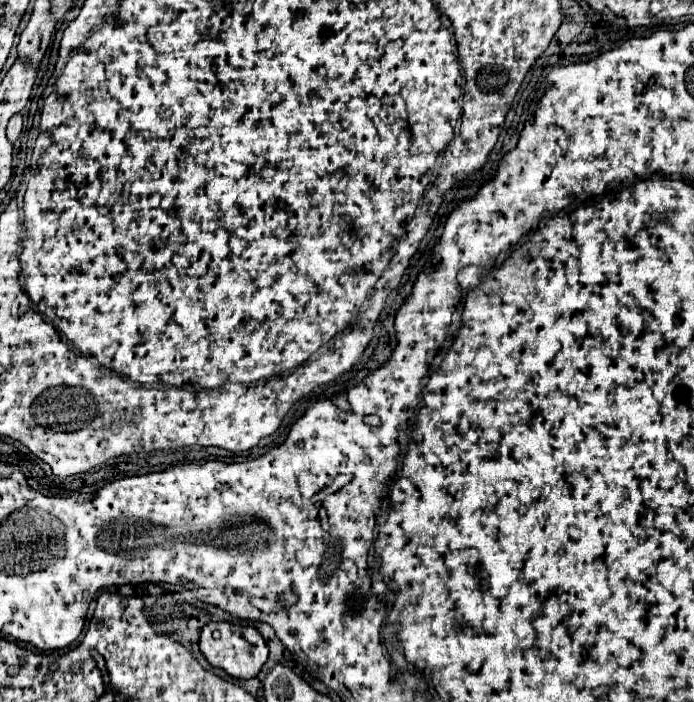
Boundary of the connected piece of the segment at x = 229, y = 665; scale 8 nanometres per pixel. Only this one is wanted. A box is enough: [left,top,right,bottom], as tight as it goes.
[199,622,267,680]

